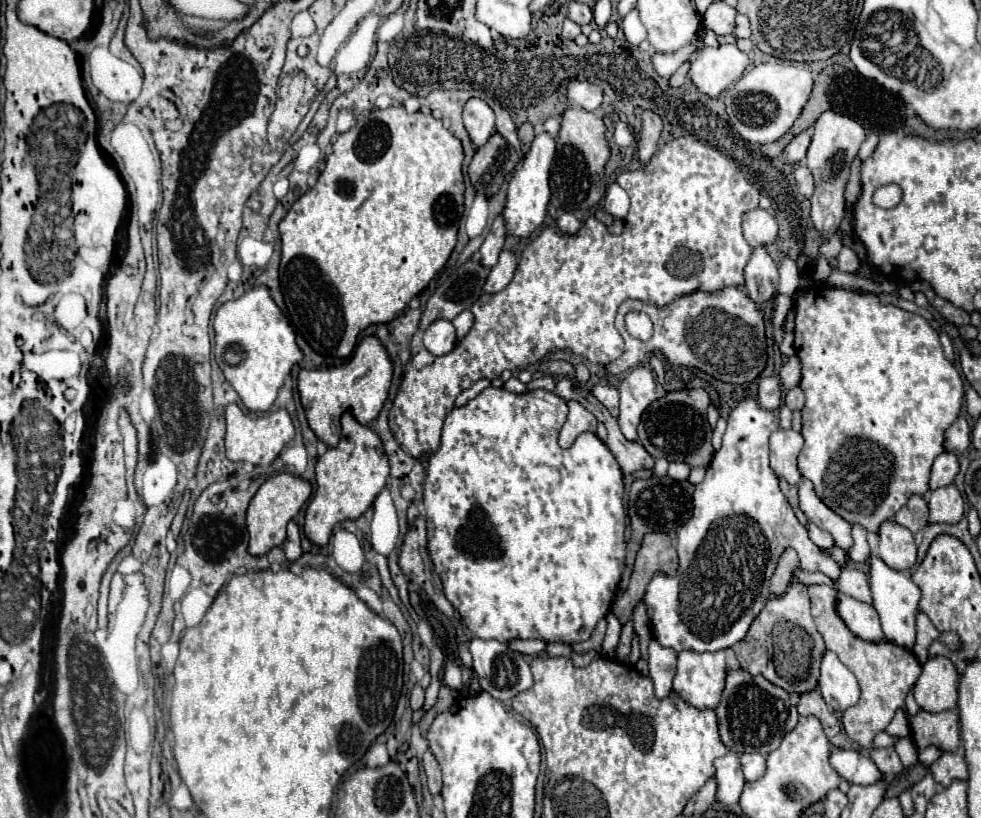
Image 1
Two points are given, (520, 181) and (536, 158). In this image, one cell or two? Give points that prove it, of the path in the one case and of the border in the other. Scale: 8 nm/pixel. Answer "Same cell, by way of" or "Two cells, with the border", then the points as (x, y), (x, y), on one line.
Same cell, by way of (532, 170)

